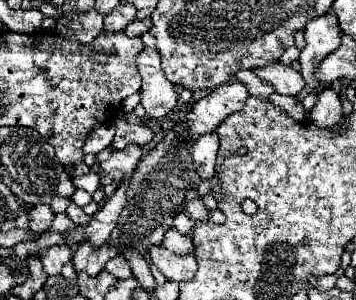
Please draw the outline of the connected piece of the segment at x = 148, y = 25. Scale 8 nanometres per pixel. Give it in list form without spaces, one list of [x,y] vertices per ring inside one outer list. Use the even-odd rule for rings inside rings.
[[[150,17],[144,19],[144,21],[134,19],[134,21],[124,29],[124,33],[126,33],[128,37],[140,37],[142,33],[146,33],[146,31],[150,31],[150,29],[152,29],[152,19],[150,19]]]

